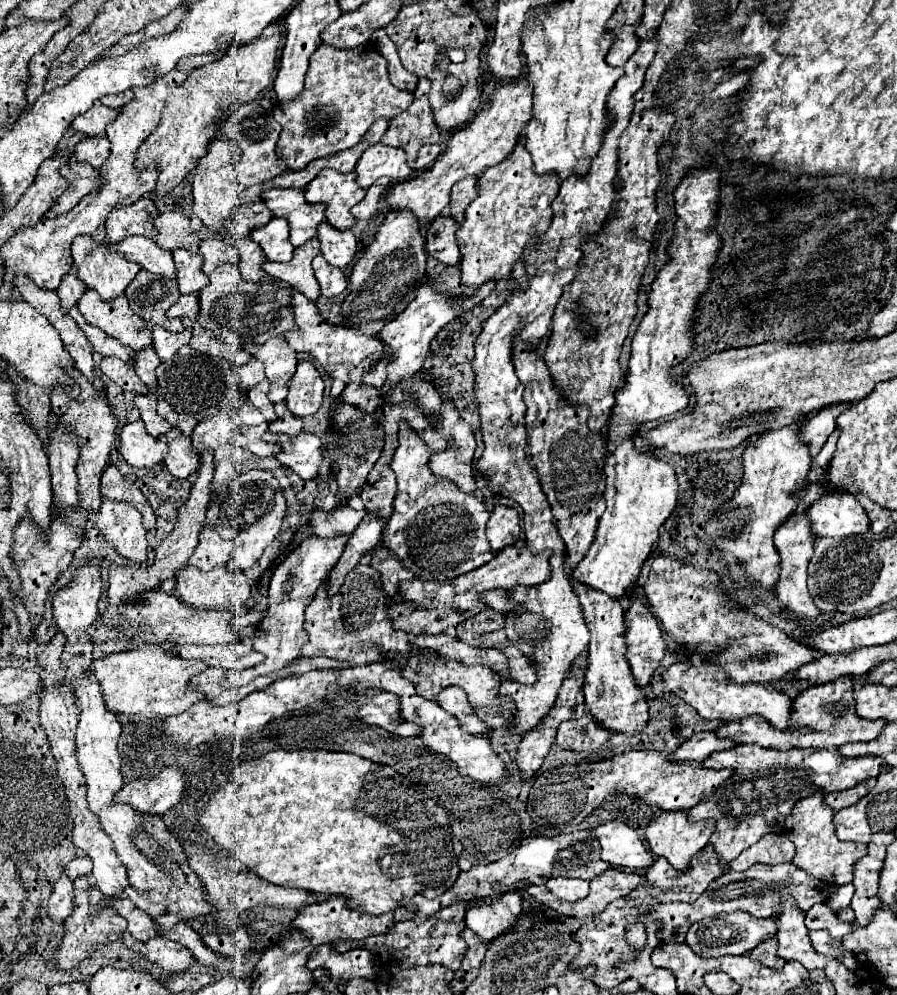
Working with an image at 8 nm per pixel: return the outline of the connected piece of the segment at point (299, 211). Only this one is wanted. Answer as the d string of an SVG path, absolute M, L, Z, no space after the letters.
M269 189L261 199L275 217L285 217L291 227L291 243L303 245L317 235L317 225L325 221L325 207L321 203L307 205L301 189Z

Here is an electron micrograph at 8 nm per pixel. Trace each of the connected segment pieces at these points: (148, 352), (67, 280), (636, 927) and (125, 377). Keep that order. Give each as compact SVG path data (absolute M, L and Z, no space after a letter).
M147 347L147 349L139 351L139 353L135 353L133 357L135 357L135 361L133 361L133 363L161 363L153 347Z
M73 267L73 269L63 277L63 281L61 281L59 289L57 289L57 293L59 293L59 297L61 297L63 309L69 311L69 309L81 299L81 295L83 295L85 291L87 291L87 287L85 287L83 281L77 279L77 271L75 271L75 267Z
M641 923L629 925L629 929L625 929L625 941L627 941L627 945L629 945L635 953L643 951L645 945L647 945L647 933L645 933L645 927L643 927Z
M105 357L101 361L99 369L101 369L101 373L105 373L111 381L115 381L125 391L135 391L135 393L141 393L141 395L149 393L149 387L137 377L135 369L129 363L117 359L117 357Z

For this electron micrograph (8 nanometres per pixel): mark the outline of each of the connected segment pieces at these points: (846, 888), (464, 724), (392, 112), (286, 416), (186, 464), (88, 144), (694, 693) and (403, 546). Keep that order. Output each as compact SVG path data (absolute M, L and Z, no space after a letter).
M847 883L847 885L839 885L839 887L837 887L837 893L833 893L833 897L829 897L827 905L829 905L833 911L843 909L843 907L847 907L847 905L851 903L851 895L853 895L853 887L851 887L851 883Z
M449 687L445 689L441 695L437 695L435 699L443 709L454 716L461 727L473 735L489 735L491 731L487 729L487 725L477 717L475 709L471 707L471 703L467 698L467 694L459 687Z
M319 45L309 59L305 89L299 99L275 103L273 115L281 125L277 141L277 157L289 169L303 169L307 163L331 153L349 149L361 141L373 121L391 121L403 113L413 101L413 93L401 91L389 83L387 61L377 53L375 45L359 45L357 49L333 49Z
M284 402L275 404L274 409L277 414L277 423L268 427L270 432L294 437L303 430L302 421L297 421L292 413L290 411L287 411L287 406Z
M177 427L159 437L167 443L169 453L165 455L165 467L179 479L187 479L199 467L199 453L193 447L191 439L185 437Z
M85 137L83 141L79 141L73 149L73 155L77 157L77 161L81 163L89 163L95 169L99 169L107 157L109 157L109 141L105 137Z
M685 661L685 663L673 663L665 673L663 673L663 681L667 683L669 691L679 695L683 701L687 701L703 719L721 719L721 721L737 721L737 719L745 719L751 715L761 715L769 721L771 727L779 729L779 731L787 731L791 729L789 725L789 717L793 715L793 701L775 691L775 689L765 689L763 685L757 683L733 683L727 677L723 677L723 673L705 663L705 661Z
M403 423L399 427L399 447L391 469L397 475L393 515L383 529L383 543L419 579L453 579L469 573L493 559L493 551L477 555L477 537L485 537L489 511L477 495L461 493L451 481L437 481L429 469L429 449L417 433Z

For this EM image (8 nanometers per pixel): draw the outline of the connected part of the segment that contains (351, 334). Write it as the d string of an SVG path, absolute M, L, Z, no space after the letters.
M293 291L291 293L291 311L293 311L293 317L295 317L295 323L299 329L295 331L289 331L289 333L283 333L287 345L295 351L295 353L307 353L311 355L323 369L325 373L331 377L331 379L339 379L343 381L345 385L351 381L349 373L351 369L359 367L359 363L363 363L365 359L377 355L377 361L373 361L373 365L365 371L361 383L363 385L371 385L375 387L377 391L383 391L385 385L387 385L387 367L393 363L393 355L387 355L385 351L389 351L389 347L377 339L377 337L365 337L361 333L357 333L355 329L351 327L341 327L341 325L331 325L327 323L319 309L315 307L315 303L307 301L305 295L301 295L299 291Z

